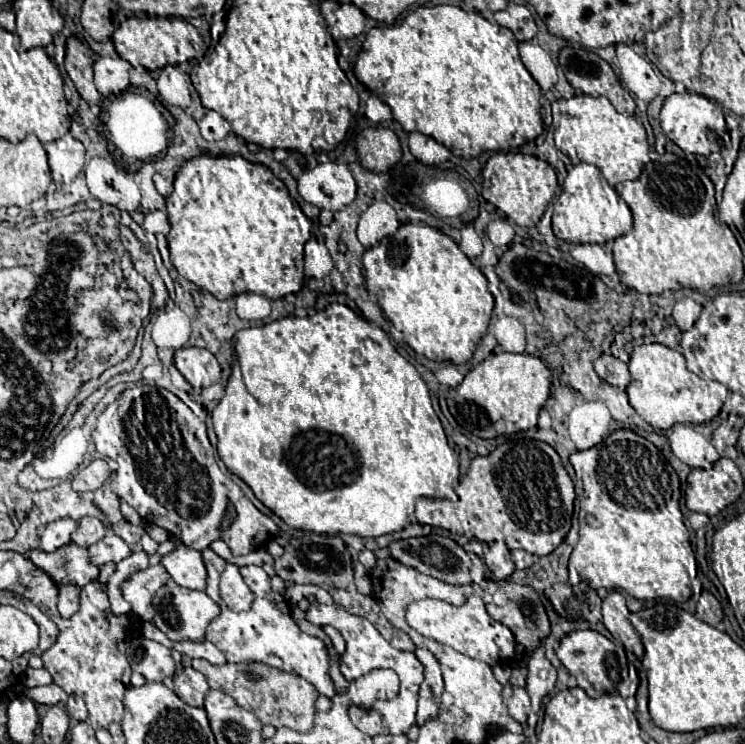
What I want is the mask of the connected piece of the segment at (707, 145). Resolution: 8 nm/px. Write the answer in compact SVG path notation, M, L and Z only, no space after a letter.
M685 92L685 94L671 94L663 108L661 108L661 128L663 134L675 142L683 152L693 152L693 154L701 154L701 156L709 156L711 154L711 142L707 138L709 132L717 134L717 142L719 144L727 144L729 142L729 130L725 126L725 118L723 118L723 108L719 102L709 100L701 94L695 92Z

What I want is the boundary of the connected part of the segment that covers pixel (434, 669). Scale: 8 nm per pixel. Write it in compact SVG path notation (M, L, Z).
M417 648L415 656L425 666L425 680L419 690L419 708L417 708L417 726L423 726L425 722L437 718L437 714L439 714L439 704L441 704L441 694L443 694L443 678L441 678L439 662L435 660L435 656L429 650Z

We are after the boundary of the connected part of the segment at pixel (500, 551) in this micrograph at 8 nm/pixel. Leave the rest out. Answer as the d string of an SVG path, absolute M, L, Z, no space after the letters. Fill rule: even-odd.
M497 540L493 544L489 544L489 550L483 558L483 562L487 564L487 568L495 574L495 578L499 580L505 580L513 574L515 570L515 564L511 560L511 554L509 554L509 548L505 546L503 540Z

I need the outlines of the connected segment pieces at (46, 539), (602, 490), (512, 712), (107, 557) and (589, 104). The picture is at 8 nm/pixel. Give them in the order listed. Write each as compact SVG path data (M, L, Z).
M59 518L59 520L53 520L45 526L45 532L41 536L41 544L39 548L43 552L53 552L65 544L71 542L71 534L73 530L77 528L77 522L71 520L71 518Z
M615 430L613 434L609 434L601 444L597 444L597 446L593 446L593 448L589 448L589 450L583 450L583 452L575 452L575 454L571 454L571 464L575 470L577 476L583 480L583 488L585 493L585 498L581 500L581 510L579 510L579 542L577 542L577 546L573 548L573 552L571 552L571 558L569 558L568 563L568 577L569 577L569 568L574 568L577 572L579 572L579 576L581 578L581 582L587 582L591 588L607 588L607 590L617 590L617 588L621 588L621 590L625 590L629 596L633 596L633 598L637 598L637 600L653 600L653 598L671 598L671 600L675 600L675 602L685 602L685 600L689 600L689 596L691 596L691 582L689 582L689 574L694 574L694 569L696 571L697 565L695 553L691 546L691 542L689 542L689 530L687 530L687 526L683 524L683 514L681 514L681 510L679 510L679 498L681 498L681 488L679 488L679 478L677 478L677 472L669 466L669 462L661 456L661 452L649 442L649 440L645 440L643 436L639 436L639 434L635 434L635 432L631 432L631 430Z
M507 684L503 688L503 702L507 704L509 716L513 720L517 720L519 724L525 724L527 722L527 716L531 712L531 702L529 702L529 694L527 694L525 688Z
M109 532L97 544L89 546L89 554L91 554L93 564L103 566L107 562L119 562L119 560L127 558L131 554L131 548L127 546L127 542L123 538L119 538L117 534Z
M585 94L573 96L569 100L559 100L559 108L561 108L561 122L555 130L555 146L571 159L573 165L587 162L597 166L601 174L607 178L609 186L617 186L625 180L639 178L643 166L649 162L649 143L643 124L635 116L619 114L605 96L599 96L599 98L585 96Z

